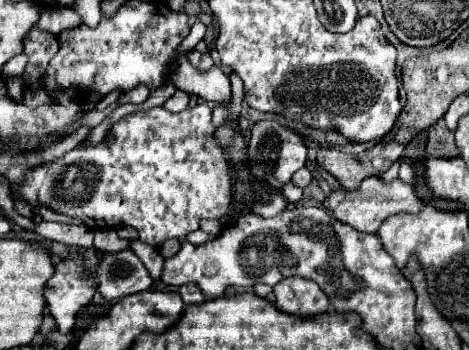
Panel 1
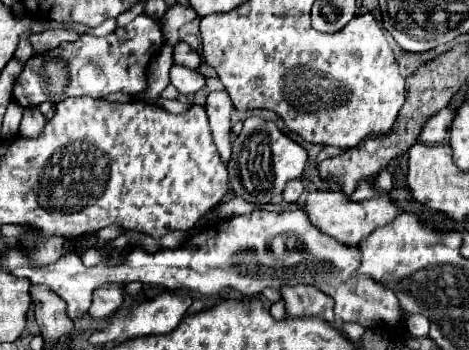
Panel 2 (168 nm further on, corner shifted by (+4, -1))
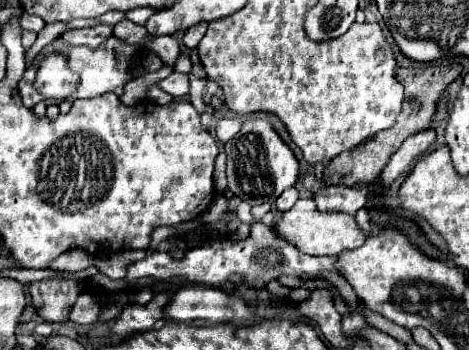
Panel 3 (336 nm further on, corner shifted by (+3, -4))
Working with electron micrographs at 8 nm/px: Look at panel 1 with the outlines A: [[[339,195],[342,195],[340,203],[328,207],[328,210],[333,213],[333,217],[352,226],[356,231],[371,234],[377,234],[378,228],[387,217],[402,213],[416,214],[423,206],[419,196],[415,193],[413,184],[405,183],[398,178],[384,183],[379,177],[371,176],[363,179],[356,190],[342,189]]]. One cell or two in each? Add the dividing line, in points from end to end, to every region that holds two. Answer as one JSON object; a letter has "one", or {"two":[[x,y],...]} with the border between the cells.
{"A":"one"}

